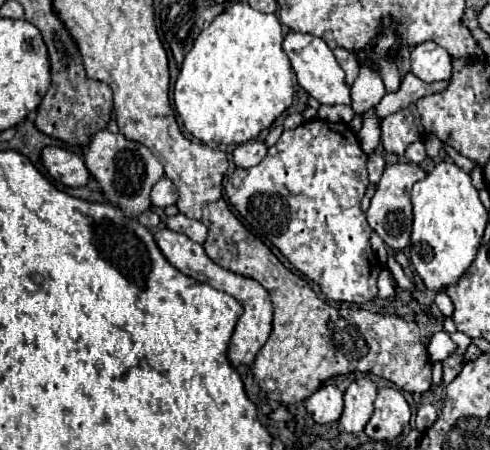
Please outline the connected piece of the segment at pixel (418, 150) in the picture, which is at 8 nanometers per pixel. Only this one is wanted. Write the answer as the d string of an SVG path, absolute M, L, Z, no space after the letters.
M413 142L413 144L405 150L405 160L409 160L409 162L419 164L423 158L425 158L425 146L423 146L423 142Z

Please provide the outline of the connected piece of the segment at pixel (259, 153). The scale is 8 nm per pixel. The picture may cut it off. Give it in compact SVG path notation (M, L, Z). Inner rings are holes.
M251 140L247 144L241 144L233 152L233 160L239 168L251 168L257 166L267 154L267 146L261 140Z

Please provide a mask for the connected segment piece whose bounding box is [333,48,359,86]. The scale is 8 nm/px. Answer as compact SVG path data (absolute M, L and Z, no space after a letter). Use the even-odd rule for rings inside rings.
M335 48L333 50L333 54L335 54L335 58L337 58L337 62L339 62L339 66L345 70L345 80L347 80L347 84L351 86L353 82L355 82L355 78L357 78L357 74L359 74L359 62L357 62L357 58L355 58L355 54L351 54L349 50L345 50L345 48Z

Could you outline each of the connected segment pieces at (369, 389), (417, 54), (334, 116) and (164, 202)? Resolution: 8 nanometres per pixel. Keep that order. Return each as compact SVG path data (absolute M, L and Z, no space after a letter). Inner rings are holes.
M361 376L345 390L345 410L339 420L343 432L361 432L373 414L377 386L369 376Z
M435 42L417 44L411 52L411 72L423 82L439 82L451 78L451 56Z
M319 106L319 118L329 122L345 122L349 124L353 120L355 112L349 106Z
M165 176L151 190L151 204L153 206L159 206L159 208L165 208L165 206L175 204L177 198L179 198L179 194L177 194L175 184L169 178L165 178Z

